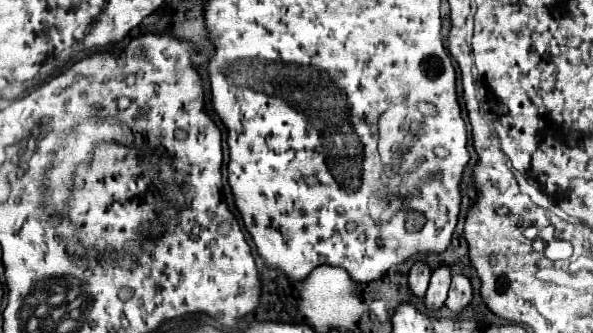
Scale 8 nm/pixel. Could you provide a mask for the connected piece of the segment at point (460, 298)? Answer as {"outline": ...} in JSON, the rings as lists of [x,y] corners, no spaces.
{"outline":[[[453,274],[453,282],[449,288],[449,298],[445,302],[445,306],[453,312],[459,314],[461,310],[467,308],[467,304],[471,302],[471,282],[467,276],[463,274]]]}

